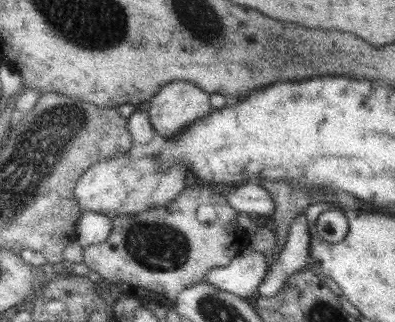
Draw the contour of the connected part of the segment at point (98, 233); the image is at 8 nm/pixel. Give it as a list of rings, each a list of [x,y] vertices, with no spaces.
[[[85,211],[75,223],[75,240],[84,248],[104,241],[112,229],[112,220],[95,211]]]

